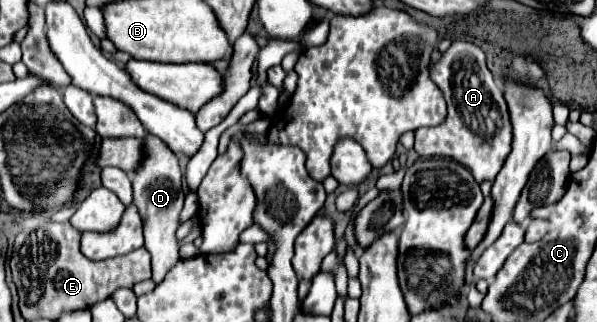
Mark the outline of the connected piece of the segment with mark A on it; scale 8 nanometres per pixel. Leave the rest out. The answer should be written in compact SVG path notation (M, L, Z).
M455 41L437 63L429 65L429 77L443 91L449 115L439 127L417 129L415 151L421 157L451 157L471 169L477 183L495 179L511 151L511 121L501 87L485 65L485 53L469 43Z

